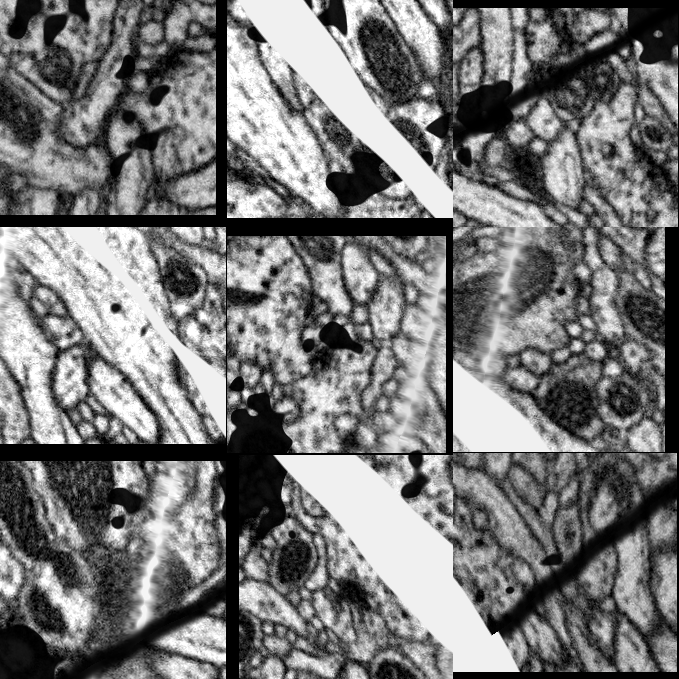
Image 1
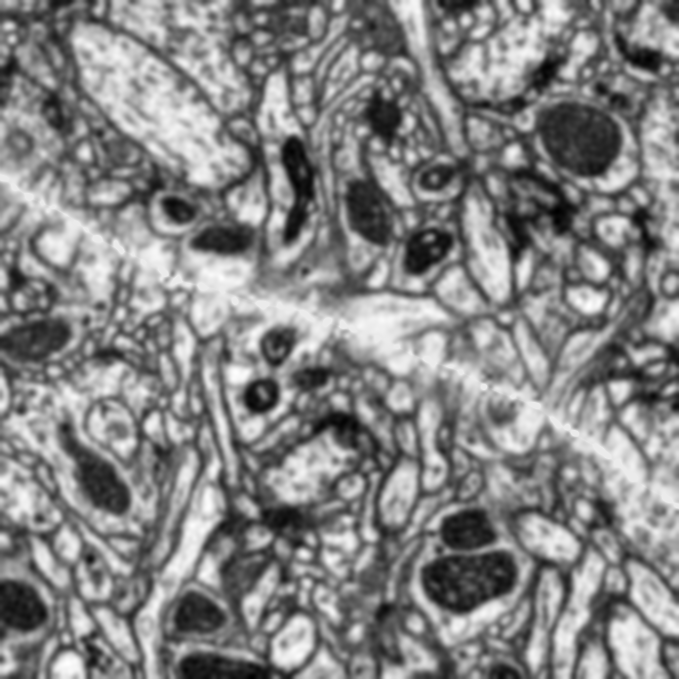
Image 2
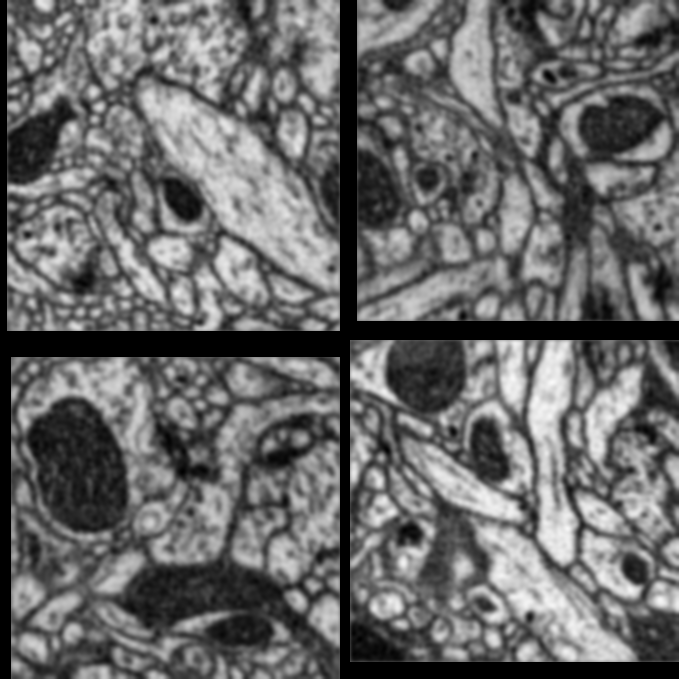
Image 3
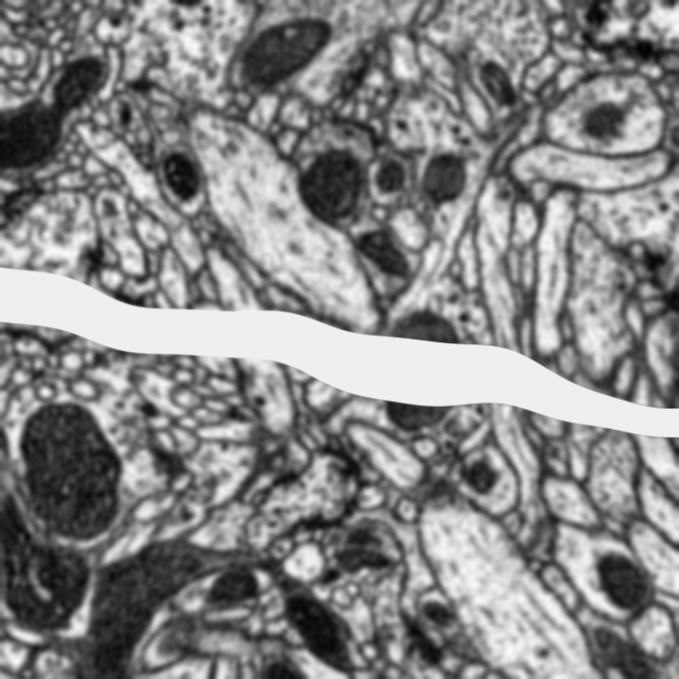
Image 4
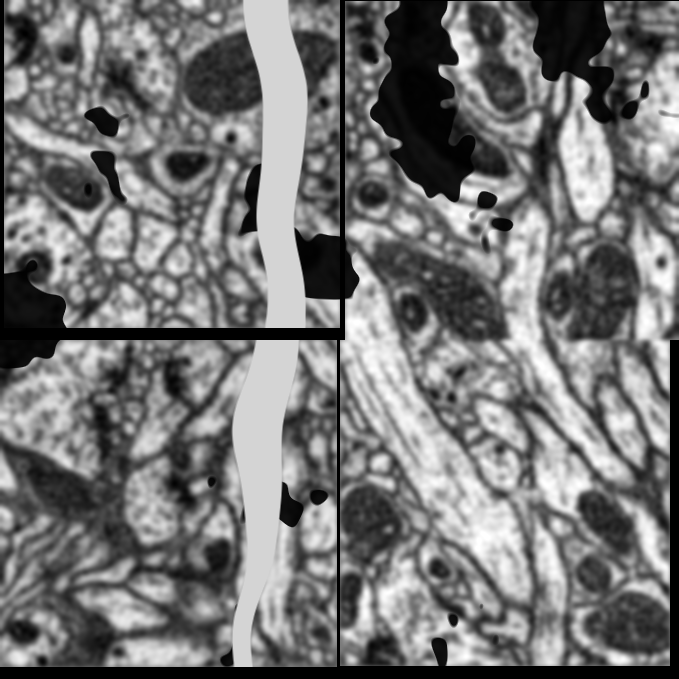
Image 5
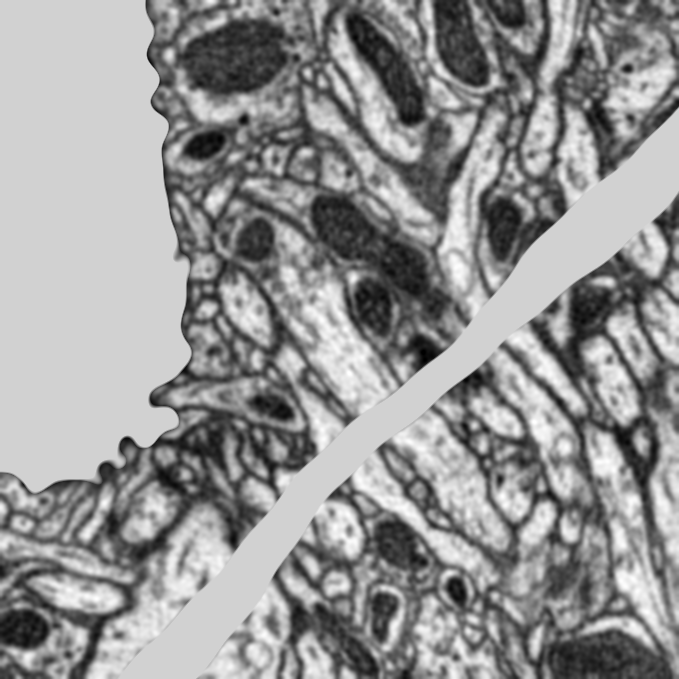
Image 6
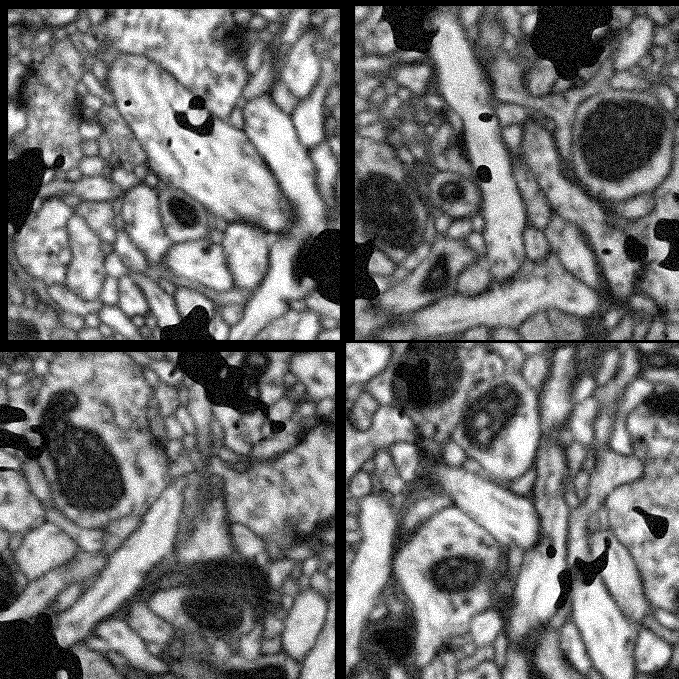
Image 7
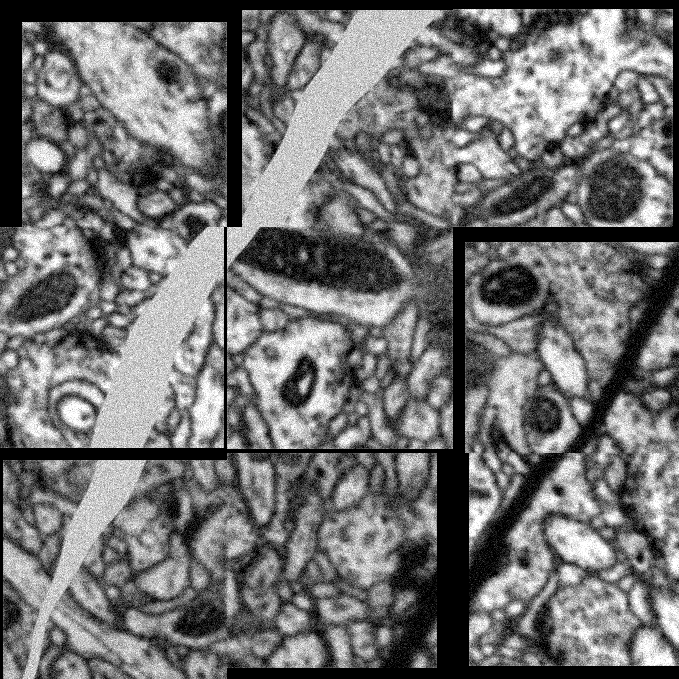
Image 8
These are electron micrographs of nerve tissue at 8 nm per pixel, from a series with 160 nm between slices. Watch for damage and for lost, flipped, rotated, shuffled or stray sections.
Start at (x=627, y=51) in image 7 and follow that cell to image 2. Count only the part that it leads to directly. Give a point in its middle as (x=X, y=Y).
(x=581, y=47)

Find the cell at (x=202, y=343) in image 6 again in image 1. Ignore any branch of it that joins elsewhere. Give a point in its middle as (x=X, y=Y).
(x=424, y=419)

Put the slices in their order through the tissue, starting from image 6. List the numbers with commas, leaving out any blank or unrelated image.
6, 5, 1, 4, 3, 7, 2, 8

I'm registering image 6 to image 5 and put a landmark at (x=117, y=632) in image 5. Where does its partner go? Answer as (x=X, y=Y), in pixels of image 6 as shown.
(x=119, y=621)

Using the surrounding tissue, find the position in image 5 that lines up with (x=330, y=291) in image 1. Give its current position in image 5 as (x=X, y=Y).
(x=98, y=249)

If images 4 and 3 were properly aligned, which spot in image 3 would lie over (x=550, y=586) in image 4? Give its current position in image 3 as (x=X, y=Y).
(x=564, y=559)

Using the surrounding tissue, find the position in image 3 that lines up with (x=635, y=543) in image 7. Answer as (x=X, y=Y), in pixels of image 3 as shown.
(x=645, y=525)

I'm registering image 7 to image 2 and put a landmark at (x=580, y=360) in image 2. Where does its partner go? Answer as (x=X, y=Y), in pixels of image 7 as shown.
(x=594, y=358)

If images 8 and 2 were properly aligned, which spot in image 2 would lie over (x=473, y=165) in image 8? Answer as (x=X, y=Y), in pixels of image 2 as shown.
(x=434, y=129)

